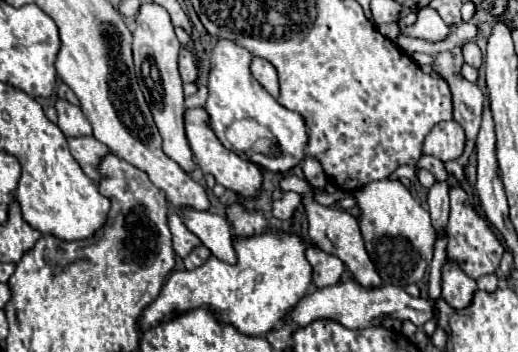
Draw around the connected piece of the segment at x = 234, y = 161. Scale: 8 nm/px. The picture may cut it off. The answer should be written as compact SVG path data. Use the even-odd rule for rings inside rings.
M201 107L185 111L185 131L187 131L187 139L189 139L189 145L191 145L191 151L195 155L197 165L205 173L211 173L217 179L219 185L223 185L225 189L235 191L239 197L243 197L243 199L257 199L259 191L261 191L261 185L263 185L263 175L261 175L259 167L255 163L251 163L249 159L241 159L237 153L225 149L221 145L221 141L215 137L215 133L209 127L207 119L209 117L207 117L205 109L201 109Z

